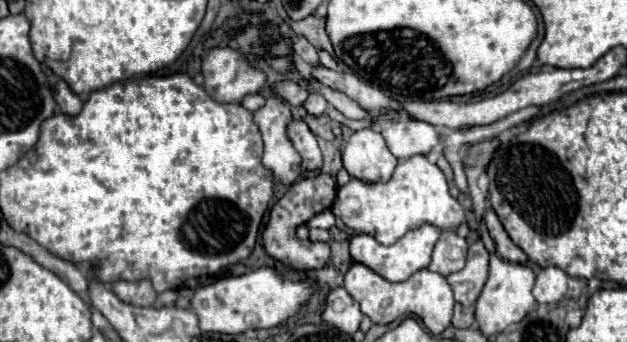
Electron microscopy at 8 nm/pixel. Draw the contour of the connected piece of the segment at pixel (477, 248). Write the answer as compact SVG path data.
M481 239L473 241L469 247L469 255L467 255L467 263L461 271L451 273L447 277L455 301L461 303L465 309L471 309L483 289L483 285L487 283L489 277L489 253L483 245Z

